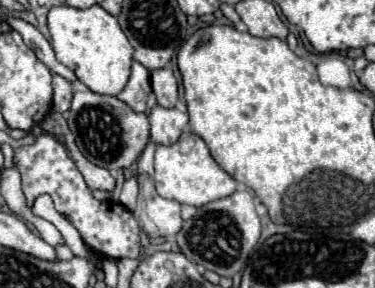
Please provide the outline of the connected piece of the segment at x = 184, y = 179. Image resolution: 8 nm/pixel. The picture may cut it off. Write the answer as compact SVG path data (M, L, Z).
M188 130L180 136L176 144L156 148L154 182L162 198L170 198L170 200L176 200L180 204L190 204L190 206L204 206L208 202L226 198L236 192L236 180L214 162L214 158L208 152L206 142Z

